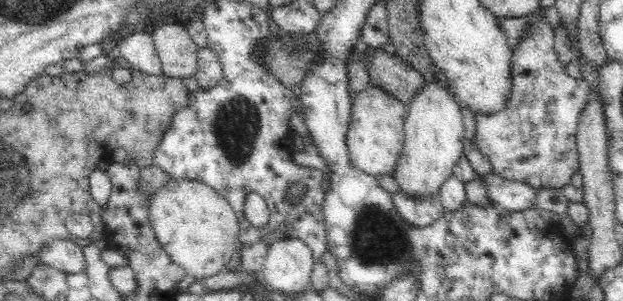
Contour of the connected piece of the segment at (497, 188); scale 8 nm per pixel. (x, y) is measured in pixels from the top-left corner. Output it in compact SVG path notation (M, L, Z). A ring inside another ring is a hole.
M493 173L480 177L487 187L489 199L498 202L510 211L538 207L536 203L536 188L530 184L502 179Z

